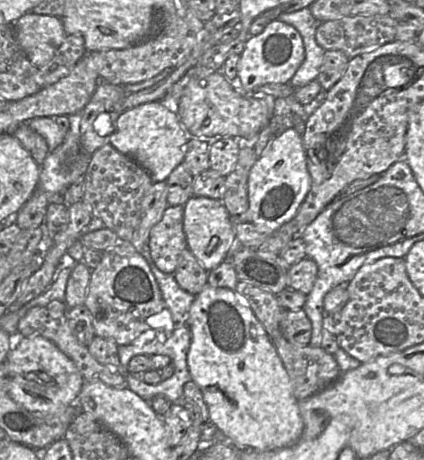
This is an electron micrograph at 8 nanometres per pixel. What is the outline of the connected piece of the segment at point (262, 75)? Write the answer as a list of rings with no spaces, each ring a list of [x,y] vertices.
[[[271,21],[264,30],[249,38],[237,64],[237,76],[244,91],[269,84],[287,84],[304,61],[305,50],[299,32],[290,24]]]

